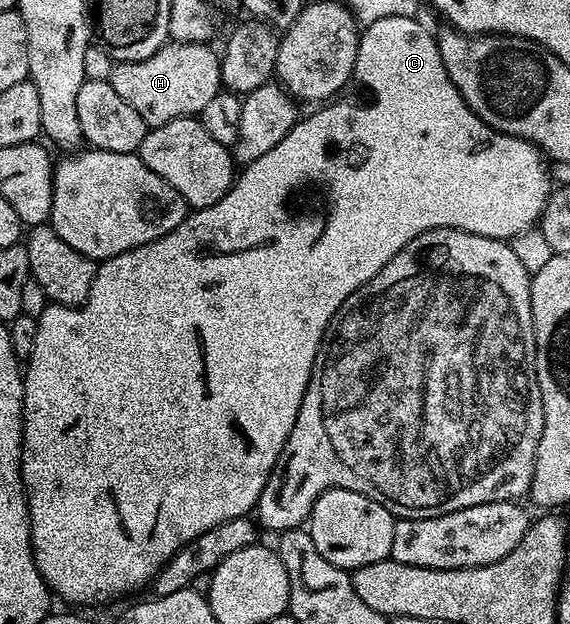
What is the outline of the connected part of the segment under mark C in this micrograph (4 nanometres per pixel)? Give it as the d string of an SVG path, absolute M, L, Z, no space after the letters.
M386 16L382 20L369 22L363 27L358 44L354 78L357 83L360 81L372 93L372 102L332 100L313 109L316 110L313 114L305 113L300 121L294 124L294 128L290 128L290 132L286 132L286 136L282 136L282 140L278 140L278 144L274 144L274 148L270 148L270 152L258 156L258 160L247 163L241 169L244 171L241 174L239 171L235 175L231 188L226 192L226 196L222 196L222 200L218 200L218 204L210 204L201 210L192 210L188 217L182 220L182 224L178 224L178 228L174 228L174 232L166 232L166 236L162 236L150 244L142 244L138 248L130 248L130 252L122 252L113 258L103 259L96 267L90 296L82 305L57 306L50 304L36 319L38 333L34 340L34 352L30 352L22 370L24 376L24 455L20 461L20 471L28 496L28 515L32 529L34 560L38 564L38 572L42 576L42 580L57 599L65 598L66 601L76 605L73 607L84 608L80 606L96 606L99 602L112 602L115 598L130 593L131 590L140 590L143 586L145 589L164 567L164 563L169 562L183 546L190 544L190 540L202 536L202 532L210 532L210 528L216 527L217 524L235 518L249 517L255 511L256 501L262 496L262 488L266 488L266 480L276 466L276 461L280 459L282 448L294 428L294 420L298 420L298 408L302 408L302 400L306 396L306 388L310 384L310 376L314 368L314 360L318 356L320 341L334 312L338 312L338 308L342 308L346 296L358 292L358 288L362 288L371 278L378 276L378 272L382 272L382 268L386 268L386 264L390 264L390 260L394 256L398 256L398 252L402 252L402 248L406 248L406 244L410 244L410 240L414 240L414 236L434 228L454 228L487 238L511 240L519 234L533 229L539 223L542 212L548 203L548 196L554 189L554 182L548 179L549 163L546 161L545 155L539 146L535 146L525 138L510 136L506 132L496 130L490 124L486 124L468 107L466 100L462 100L458 88L454 88L454 80L450 80L450 76L446 72L446 64L442 64L442 56L436 43L437 35L431 34L420 21L419 17Z

